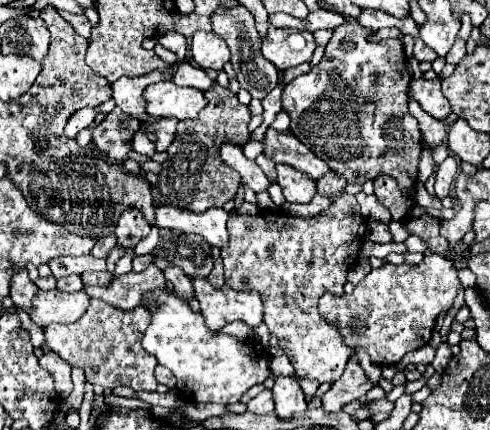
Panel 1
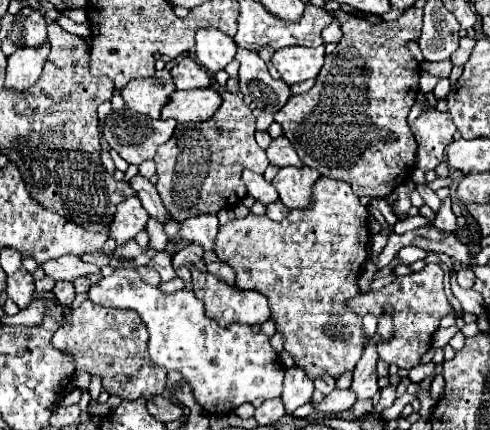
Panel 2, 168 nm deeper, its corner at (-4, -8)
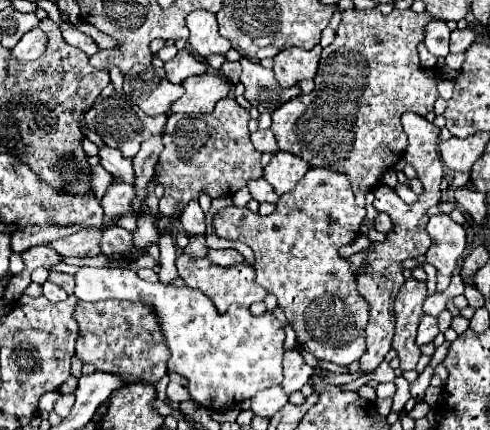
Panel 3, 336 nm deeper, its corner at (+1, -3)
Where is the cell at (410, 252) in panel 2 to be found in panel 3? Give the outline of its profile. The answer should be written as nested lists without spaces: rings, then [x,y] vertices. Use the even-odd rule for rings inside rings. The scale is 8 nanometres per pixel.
[[[434,215],[428,221],[428,233],[432,247],[426,253],[426,261],[440,273],[452,273],[466,247],[466,231],[454,223],[448,215]]]

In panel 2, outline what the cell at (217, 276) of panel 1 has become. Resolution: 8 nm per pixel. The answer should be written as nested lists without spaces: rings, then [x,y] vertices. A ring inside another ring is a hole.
[[[205,252],[205,264],[207,264],[207,270],[217,276],[219,280],[223,280],[225,284],[233,284],[235,282],[235,272],[225,264],[221,262],[215,252]]]

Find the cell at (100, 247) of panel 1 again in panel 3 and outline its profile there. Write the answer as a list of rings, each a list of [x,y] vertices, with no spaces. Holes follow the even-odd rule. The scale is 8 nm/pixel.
[[[84,229],[64,239],[52,241],[50,247],[64,257],[96,257],[100,255],[100,229]]]

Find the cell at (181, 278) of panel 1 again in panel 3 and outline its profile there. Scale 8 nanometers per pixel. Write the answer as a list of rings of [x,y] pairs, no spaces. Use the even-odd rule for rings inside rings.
[[[114,225],[102,231],[102,239],[100,239],[100,247],[104,255],[136,255],[140,257],[142,253],[138,253],[132,245],[132,235],[130,231]]]

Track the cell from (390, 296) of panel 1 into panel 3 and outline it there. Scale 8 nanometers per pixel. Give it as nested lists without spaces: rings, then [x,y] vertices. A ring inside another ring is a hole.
[[[408,279],[400,293],[396,295],[396,333],[392,347],[398,351],[400,357],[400,369],[416,369],[416,363],[420,359],[420,349],[416,345],[416,329],[420,323],[420,317],[424,315],[422,303],[426,297],[426,283],[420,283],[416,279]]]

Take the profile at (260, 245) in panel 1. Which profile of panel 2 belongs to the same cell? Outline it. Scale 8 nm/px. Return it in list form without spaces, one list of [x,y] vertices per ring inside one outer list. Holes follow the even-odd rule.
[[[319,178],[313,188],[313,200],[315,202],[309,210],[291,210],[281,222],[255,214],[235,218],[229,224],[219,226],[215,242],[215,254],[219,260],[229,264],[237,274],[235,286],[239,290],[259,290],[267,296],[277,332],[285,340],[285,350],[293,356],[295,366],[305,370],[311,380],[323,374],[339,378],[343,372],[353,370],[363,354],[363,328],[361,324],[355,324],[355,314],[345,306],[345,302],[359,292],[357,276],[369,258],[367,208],[353,194],[351,186],[343,180]]]

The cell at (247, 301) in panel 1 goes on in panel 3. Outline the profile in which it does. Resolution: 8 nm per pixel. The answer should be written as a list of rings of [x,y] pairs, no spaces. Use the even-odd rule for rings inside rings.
[[[182,253],[176,261],[178,265],[178,275],[184,279],[184,283],[188,287],[194,287],[194,289],[200,289],[204,295],[208,295],[216,309],[220,313],[224,313],[232,303],[238,303],[238,305],[246,305],[250,307],[252,303],[256,301],[262,301],[266,297],[266,289],[260,287],[256,281],[254,281],[254,267],[248,265],[248,263],[236,263],[232,267],[218,267],[214,265],[210,259],[202,257],[202,259],[194,259],[186,253]]]

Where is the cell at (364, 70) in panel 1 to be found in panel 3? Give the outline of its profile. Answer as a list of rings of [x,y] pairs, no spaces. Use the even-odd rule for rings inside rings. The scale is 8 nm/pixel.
[[[378,9],[344,11],[336,39],[322,51],[318,75],[314,79],[316,89],[310,95],[290,99],[272,113],[270,129],[280,151],[304,157],[310,167],[330,167],[334,171],[346,173],[354,193],[374,191],[382,181],[382,173],[404,155],[408,139],[400,123],[402,113],[412,111],[416,115],[426,116],[434,109],[434,101],[440,97],[438,81],[456,81],[460,75],[460,71],[454,71],[448,65],[430,71],[420,65],[416,47],[420,41],[424,41],[426,23],[430,23],[430,19],[434,19],[434,15],[428,11],[414,13],[412,9],[394,9],[388,15],[380,13]]]

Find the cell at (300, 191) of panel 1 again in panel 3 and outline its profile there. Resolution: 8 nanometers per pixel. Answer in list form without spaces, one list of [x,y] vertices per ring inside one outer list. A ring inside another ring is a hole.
[[[278,151],[264,167],[264,179],[274,187],[278,195],[284,195],[296,187],[296,183],[304,177],[308,169],[310,165],[302,157]]]

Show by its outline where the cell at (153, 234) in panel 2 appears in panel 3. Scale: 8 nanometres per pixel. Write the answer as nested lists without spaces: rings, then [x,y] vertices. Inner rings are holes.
[[[226,97],[216,103],[216,109],[208,115],[168,115],[162,131],[164,151],[158,161],[158,181],[164,185],[160,199],[162,217],[184,211],[190,199],[198,199],[204,191],[210,197],[236,193],[246,187],[248,181],[262,177],[260,153],[254,151],[248,131],[250,113],[234,99]]]

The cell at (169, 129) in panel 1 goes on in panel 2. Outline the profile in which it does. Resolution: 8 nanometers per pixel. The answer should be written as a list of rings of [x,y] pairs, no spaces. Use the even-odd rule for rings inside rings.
[[[123,108],[119,112],[111,112],[107,120],[101,124],[101,130],[103,130],[103,138],[109,142],[113,150],[119,152],[123,160],[127,160],[129,164],[141,164],[143,160],[153,160],[157,148],[171,138],[175,126],[177,126],[175,120],[151,120],[149,116],[129,112],[127,108]]]

